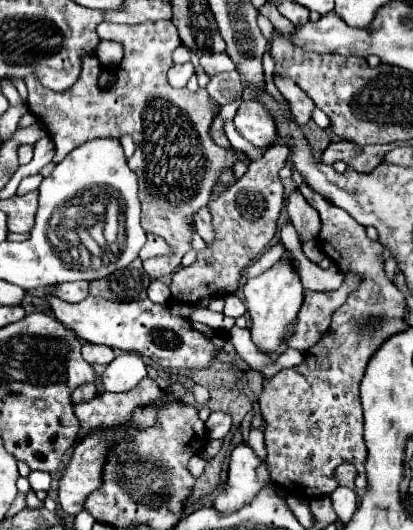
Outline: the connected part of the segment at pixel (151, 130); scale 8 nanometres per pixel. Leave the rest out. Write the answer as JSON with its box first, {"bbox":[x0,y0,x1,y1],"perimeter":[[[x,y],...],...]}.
{"bbox":[24,22,251,280],"perimeter":[[[143,22],[137,26],[129,24],[99,24],[99,38],[105,40],[115,40],[125,48],[125,56],[121,62],[121,68],[115,70],[115,84],[111,88],[99,88],[99,60],[95,56],[85,56],[83,58],[83,74],[73,86],[73,90],[67,92],[53,92],[45,88],[39,80],[30,74],[25,77],[24,82],[29,90],[29,110],[37,116],[41,124],[45,124],[51,140],[55,145],[55,156],[53,162],[61,162],[71,150],[77,146],[85,144],[87,140],[95,140],[99,136],[131,136],[135,142],[135,154],[129,160],[129,168],[137,174],[139,178],[139,200],[143,206],[141,212],[141,226],[153,234],[161,236],[165,230],[173,230],[173,242],[175,246],[175,256],[161,256],[161,258],[151,258],[143,262],[145,272],[151,276],[151,280],[157,280],[165,274],[175,272],[179,268],[181,258],[187,250],[191,250],[191,234],[195,226],[195,214],[205,208],[211,202],[211,190],[219,182],[221,174],[229,170],[235,162],[245,162],[249,164],[251,160],[241,152],[241,150],[225,150],[213,144],[209,138],[209,124],[215,118],[215,100],[207,94],[205,88],[199,88],[197,92],[189,92],[187,88],[173,88],[167,82],[167,70],[173,66],[171,52],[175,46],[181,44],[177,36],[177,28],[173,22]]]}

